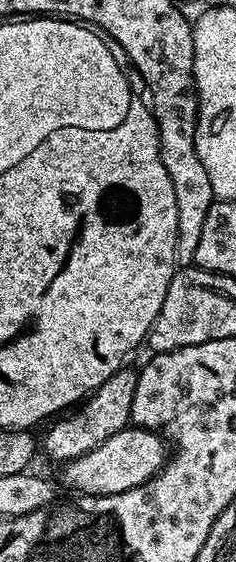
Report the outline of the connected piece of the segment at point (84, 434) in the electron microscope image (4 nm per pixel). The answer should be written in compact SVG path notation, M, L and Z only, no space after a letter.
M120 369L117 373L113 373L113 377L109 377L109 381L105 381L96 391L91 392L70 414L66 417L56 418L50 424L52 427L48 429L47 436L41 439L42 454L44 451L49 458L56 459L56 464L62 465L97 449L97 445L101 445L101 441L109 441L109 437L113 437L113 433L121 433L126 429L131 423L133 393L137 389L139 380L138 374L134 370L127 370Z

